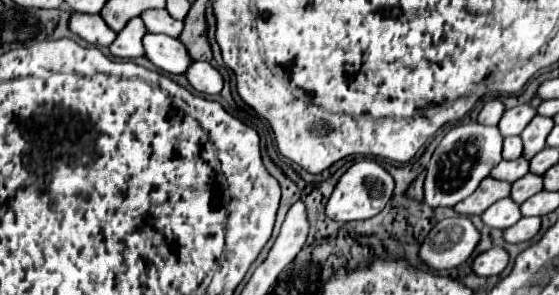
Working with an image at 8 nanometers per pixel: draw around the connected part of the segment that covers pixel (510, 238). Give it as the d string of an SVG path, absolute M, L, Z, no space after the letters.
M520 218L514 226L502 230L502 238L504 242L516 244L516 242L524 242L530 240L540 228L540 218Z

